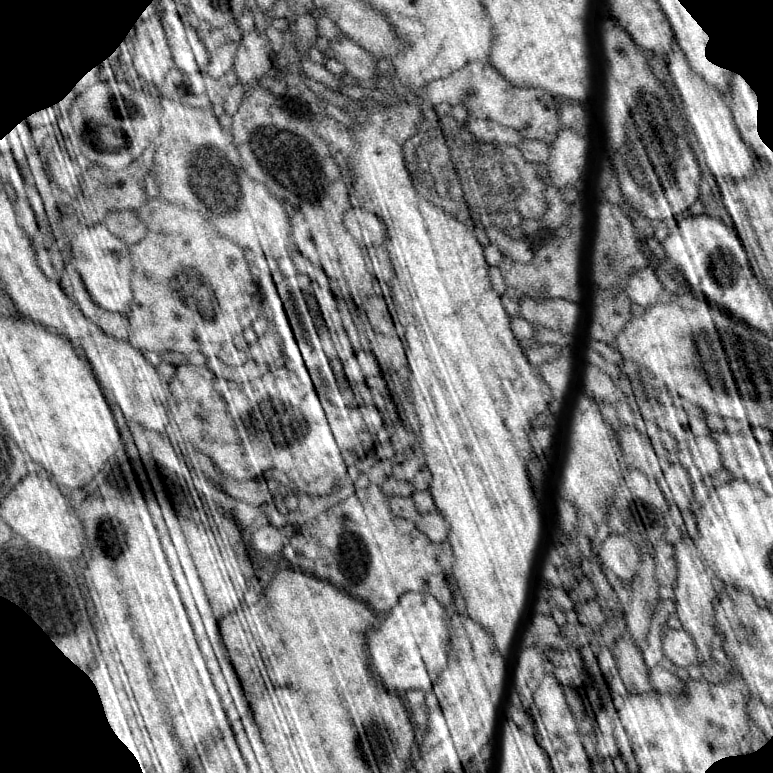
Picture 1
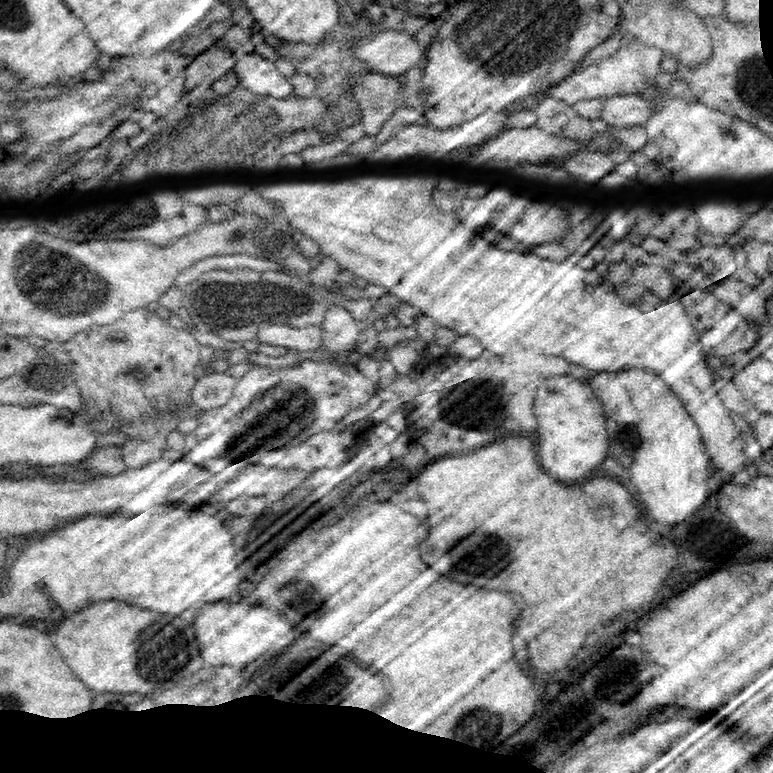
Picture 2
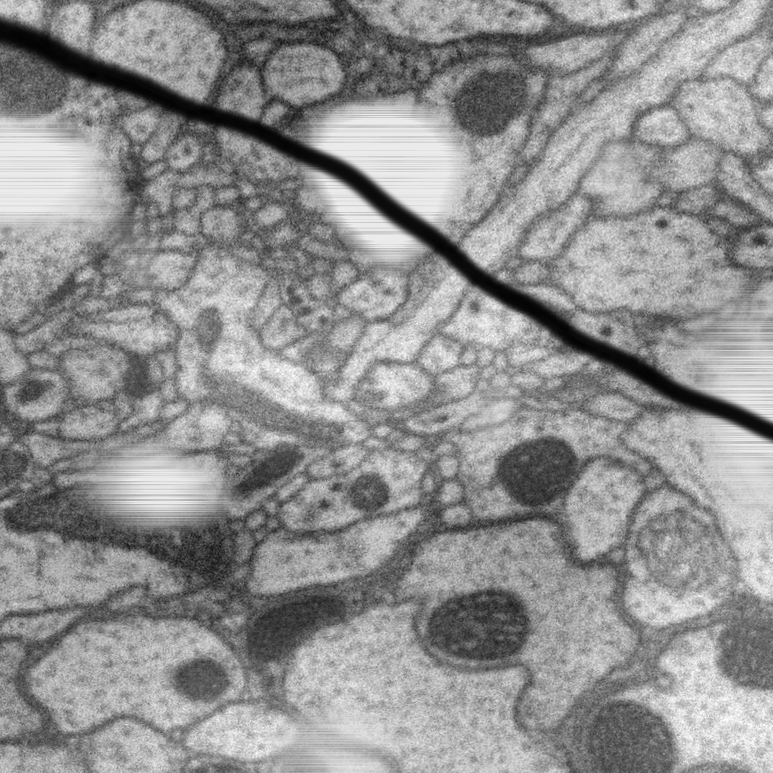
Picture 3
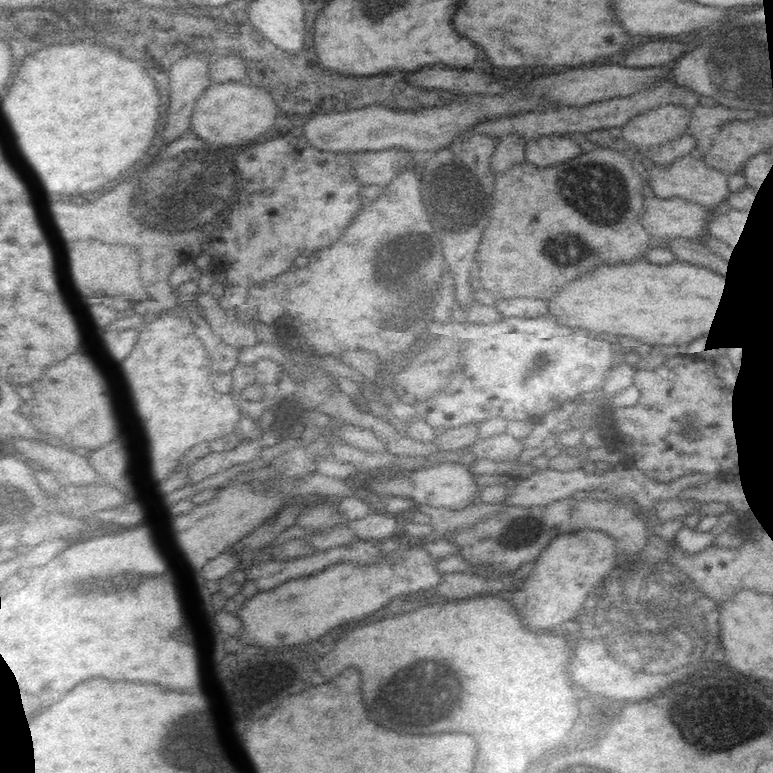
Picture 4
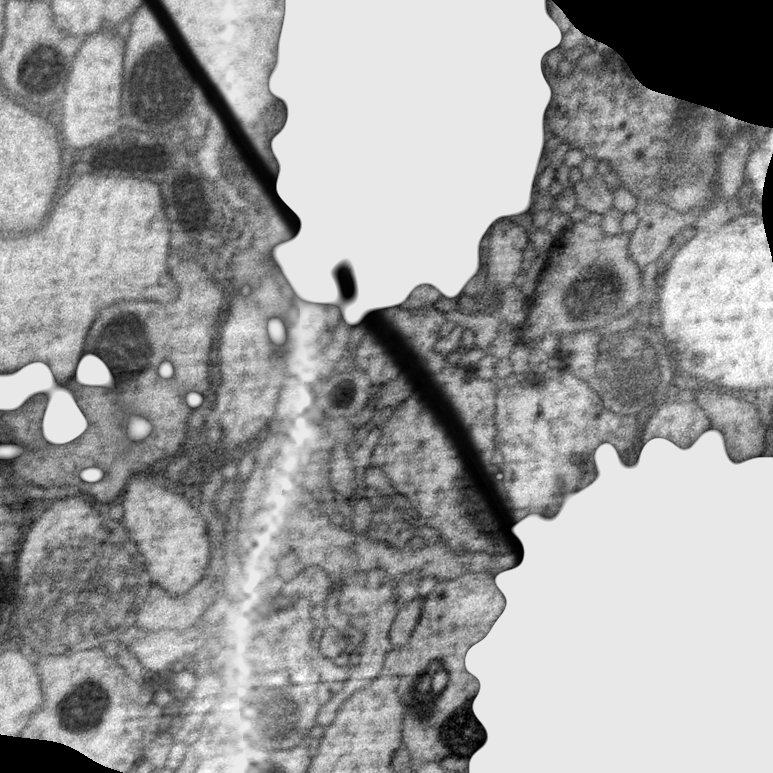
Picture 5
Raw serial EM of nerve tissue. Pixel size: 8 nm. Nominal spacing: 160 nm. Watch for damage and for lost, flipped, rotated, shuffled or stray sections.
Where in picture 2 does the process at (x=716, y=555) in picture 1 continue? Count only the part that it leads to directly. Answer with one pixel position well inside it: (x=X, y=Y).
(x=694, y=148)

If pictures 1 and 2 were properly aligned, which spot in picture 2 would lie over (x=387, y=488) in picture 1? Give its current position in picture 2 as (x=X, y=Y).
(x=398, y=356)

